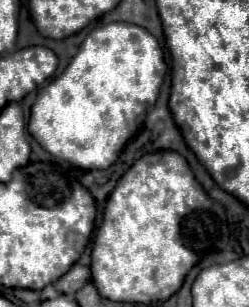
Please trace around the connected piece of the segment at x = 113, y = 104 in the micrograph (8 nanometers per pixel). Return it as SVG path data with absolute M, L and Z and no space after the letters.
M111 22L89 32L61 76L37 92L28 131L61 168L106 170L135 132L135 118L155 104L165 76L159 42L141 26Z

